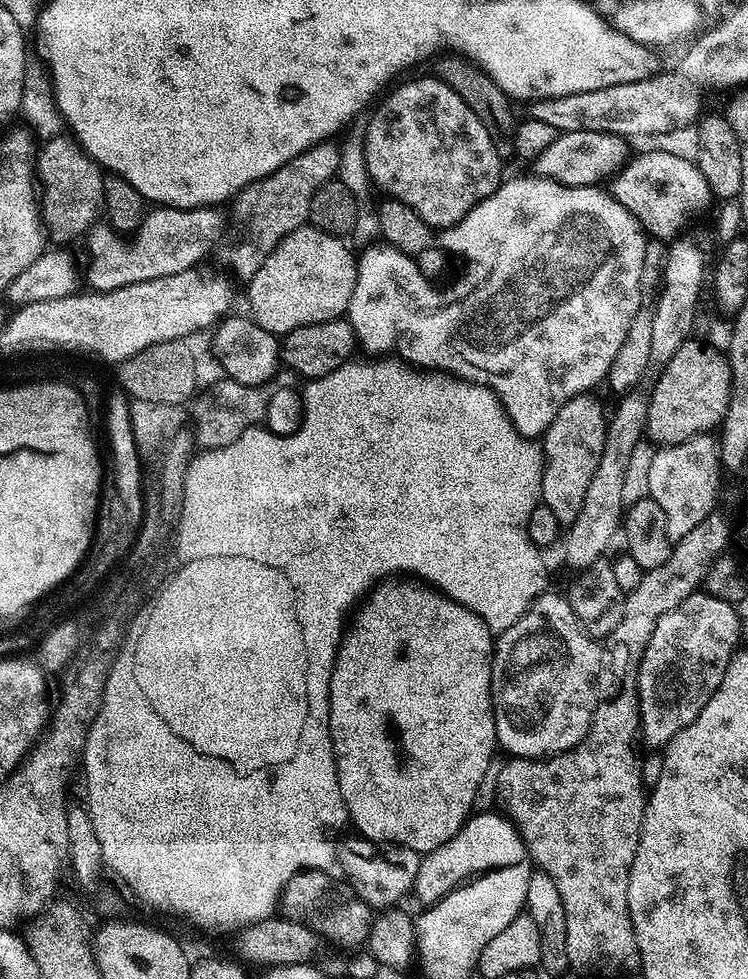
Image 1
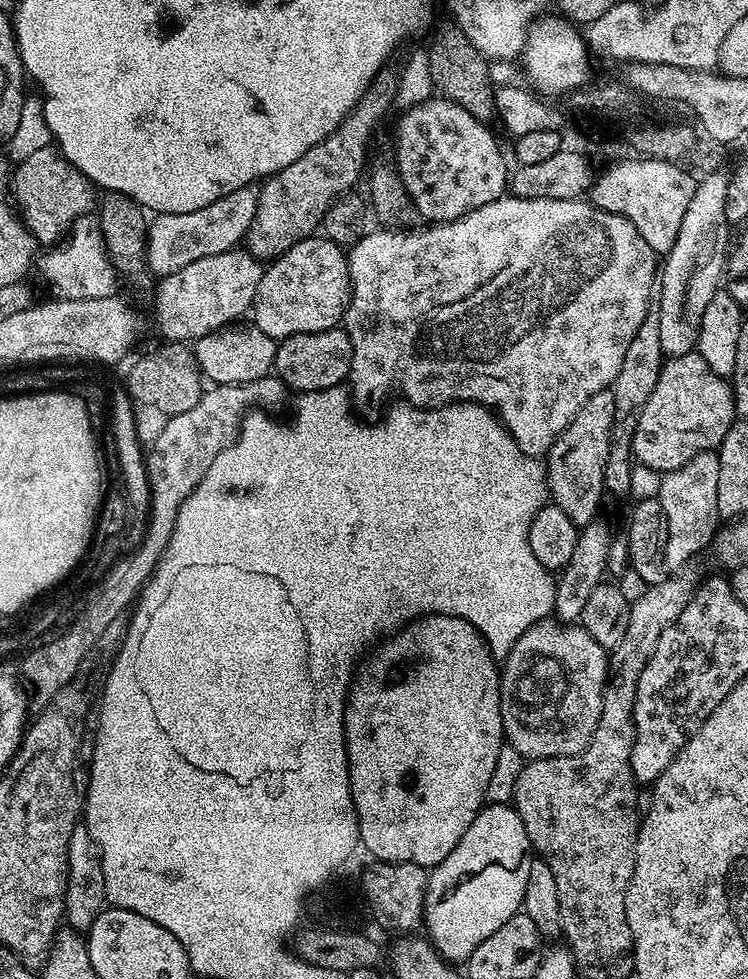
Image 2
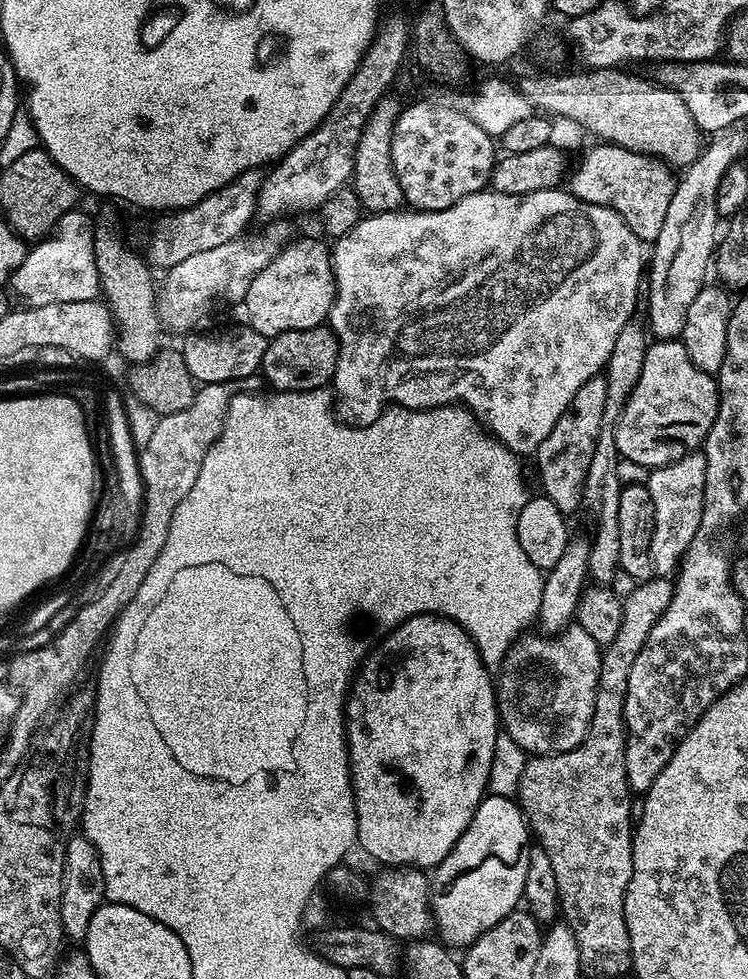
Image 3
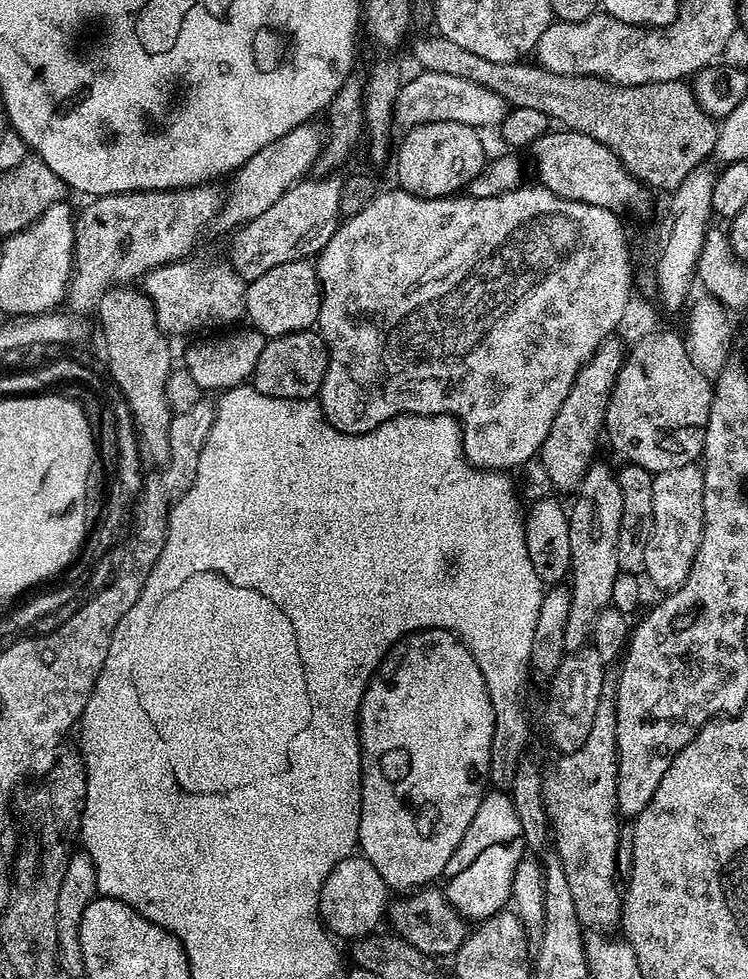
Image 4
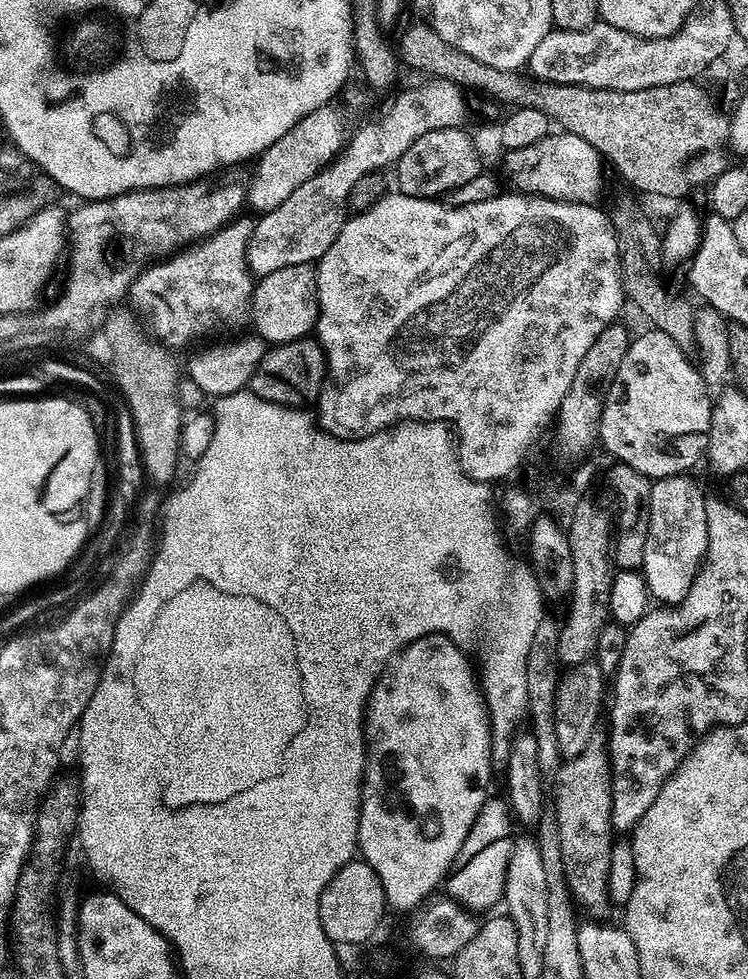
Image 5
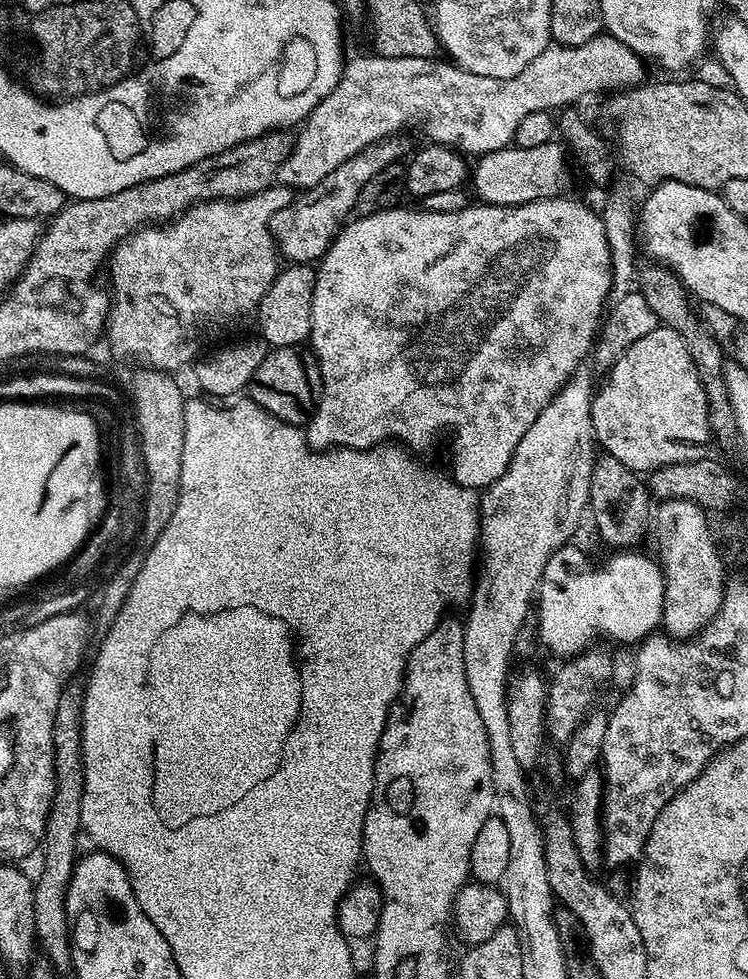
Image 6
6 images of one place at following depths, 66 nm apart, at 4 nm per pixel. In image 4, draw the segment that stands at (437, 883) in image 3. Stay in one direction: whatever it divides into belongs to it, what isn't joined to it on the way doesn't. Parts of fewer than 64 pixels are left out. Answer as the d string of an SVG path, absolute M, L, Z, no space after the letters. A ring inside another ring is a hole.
M466 826L464 837L468 839L468 852L460 852L460 860L451 857L450 862L446 862L443 879L448 880L448 888L443 889L443 894L465 921L481 922L501 911L511 901L514 870L522 859L522 844L514 842L512 850L504 848L504 858L502 848L492 848L488 852L488 860L484 860L484 852L476 852L476 844L484 844L484 836L476 836L476 828ZM462 868L468 870L464 870L464 874L458 876Z

